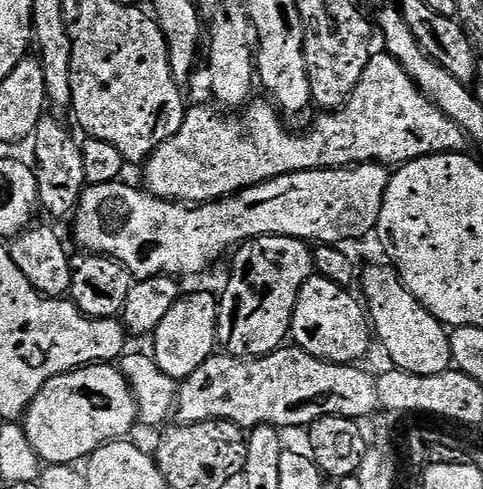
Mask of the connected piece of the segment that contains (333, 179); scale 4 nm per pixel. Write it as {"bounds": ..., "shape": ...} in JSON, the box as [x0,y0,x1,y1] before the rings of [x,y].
{"bounds":[72,163,390,280],"shape":[[[358,163],[352,169],[335,167],[328,171],[296,171],[247,187],[227,199],[218,199],[216,203],[198,203],[193,206],[175,203],[172,199],[160,199],[140,186],[132,187],[126,181],[95,183],[86,186],[72,216],[73,235],[78,245],[85,247],[81,249],[119,261],[134,280],[150,279],[156,275],[197,275],[207,270],[220,255],[228,256],[242,243],[264,235],[295,237],[317,245],[345,245],[343,243],[348,239],[372,236],[390,178],[390,168],[380,163]]]}

